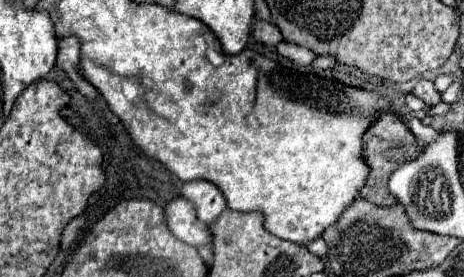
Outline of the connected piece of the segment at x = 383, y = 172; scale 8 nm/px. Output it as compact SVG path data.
M380 113L374 117L372 125L366 129L362 141L364 141L364 149L362 149L362 159L368 163L370 167L370 175L366 179L366 185L362 187L360 195L366 201L372 201L376 205L392 205L396 203L396 199L392 199L392 195L388 195L386 191L386 183L388 183L388 175L400 167L402 163L406 163L406 159L414 159L416 153L420 153L420 143L416 141L416 137L408 131L408 127L400 121L394 119L394 113Z

